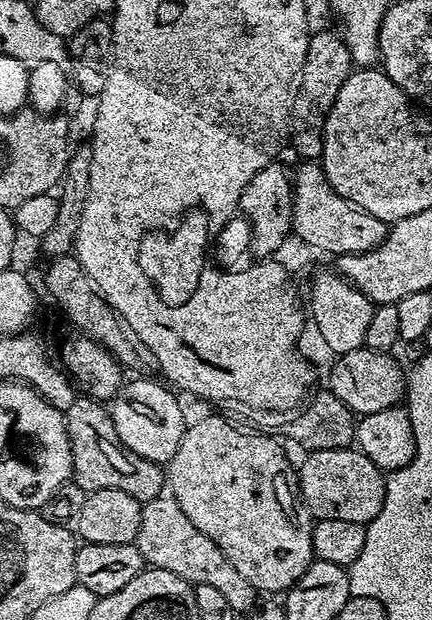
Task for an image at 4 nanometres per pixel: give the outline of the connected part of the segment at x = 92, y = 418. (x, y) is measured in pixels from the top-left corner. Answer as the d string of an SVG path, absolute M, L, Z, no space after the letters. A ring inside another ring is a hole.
M78 396L75 397L72 408L68 408L64 413L68 428L68 440L72 448L72 468L74 469L72 480L78 487L87 492L116 488L120 492L128 492L128 496L132 496L141 503L163 497L164 487L168 482L167 471L159 463L136 456L136 452L132 452L122 443L120 436L116 436L116 428L110 419L109 409L103 403L85 396Z

